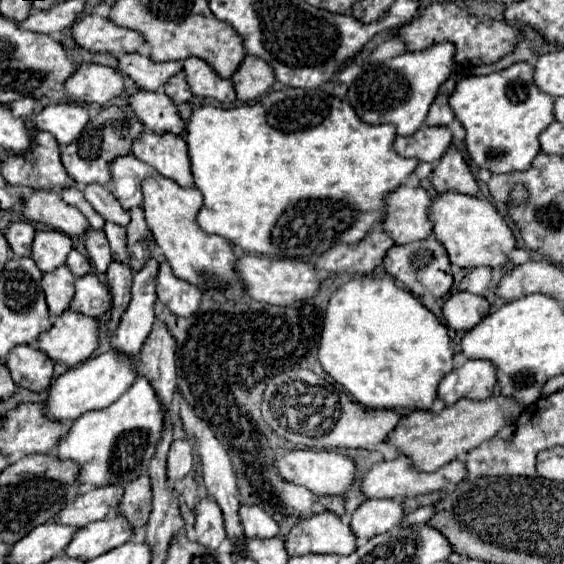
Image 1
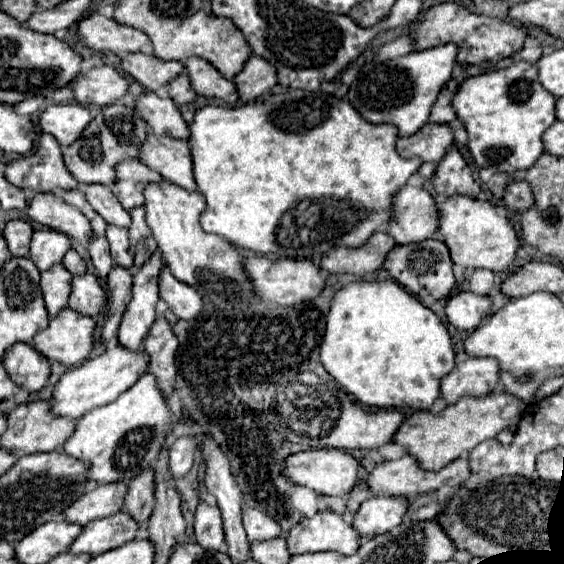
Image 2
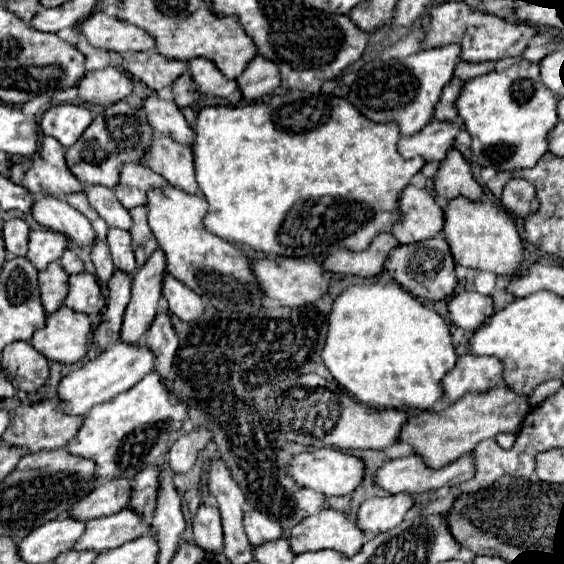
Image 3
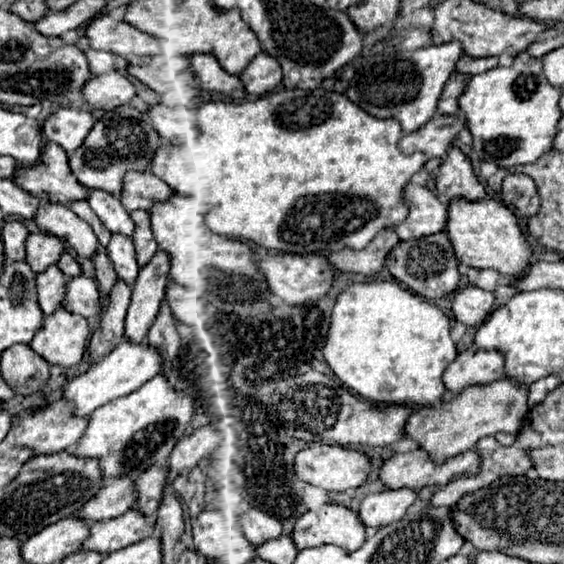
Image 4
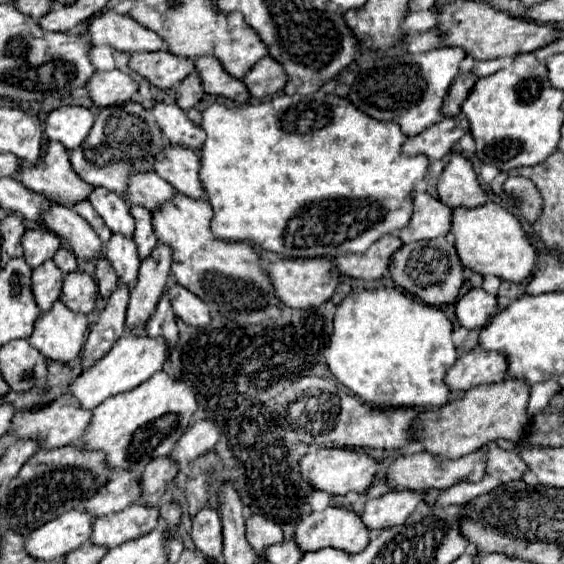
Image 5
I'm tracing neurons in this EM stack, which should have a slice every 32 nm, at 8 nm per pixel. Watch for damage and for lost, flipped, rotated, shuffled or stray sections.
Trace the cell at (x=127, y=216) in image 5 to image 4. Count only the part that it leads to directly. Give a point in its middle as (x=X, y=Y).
(x=108, y=207)

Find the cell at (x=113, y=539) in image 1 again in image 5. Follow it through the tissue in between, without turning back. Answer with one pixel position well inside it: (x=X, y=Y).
(x=134, y=522)

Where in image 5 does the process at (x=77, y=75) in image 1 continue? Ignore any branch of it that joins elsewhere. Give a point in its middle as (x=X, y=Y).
(x=106, y=89)

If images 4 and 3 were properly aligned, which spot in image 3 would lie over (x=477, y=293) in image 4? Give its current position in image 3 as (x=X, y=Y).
(x=478, y=297)

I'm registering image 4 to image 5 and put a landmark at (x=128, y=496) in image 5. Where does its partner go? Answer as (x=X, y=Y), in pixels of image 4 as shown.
(x=129, y=500)

